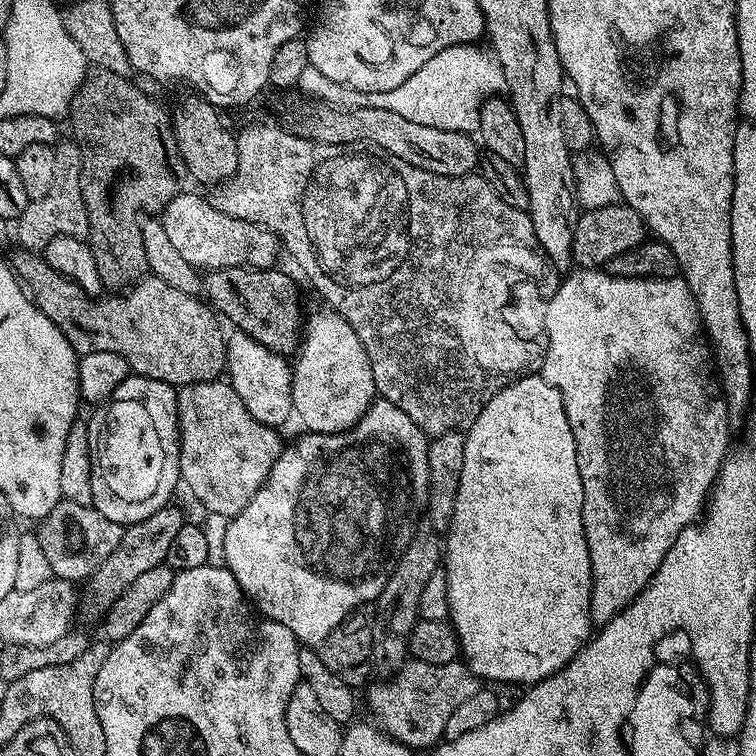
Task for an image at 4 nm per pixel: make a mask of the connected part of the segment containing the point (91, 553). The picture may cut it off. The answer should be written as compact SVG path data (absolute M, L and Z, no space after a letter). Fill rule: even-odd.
M61 499L59 504L53 504L52 509L44 513L37 528L40 529L35 529L34 535L38 542L42 542L42 550L50 561L53 577L84 582L96 573L106 558L110 558L110 554L114 554L114 550L118 550L125 525L110 522L110 518L102 518L96 508L87 504Z

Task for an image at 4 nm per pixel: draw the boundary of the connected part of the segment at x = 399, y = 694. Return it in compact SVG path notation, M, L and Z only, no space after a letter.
M409 659L399 672L380 678L368 692L368 704L376 715L375 723L392 739L406 747L431 749L444 740L450 714L471 695L482 690L482 681L459 659L431 664Z

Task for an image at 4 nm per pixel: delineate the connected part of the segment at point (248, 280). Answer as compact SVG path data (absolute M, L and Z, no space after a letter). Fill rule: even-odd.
M273 266L271 268L221 268L219 270L212 270L203 277L202 292L203 295L206 297L207 303L211 305L211 307L215 309L215 311L219 313L219 315L223 317L225 321L227 321L226 319L228 319L234 327L241 328L241 330L244 331L241 333L243 333L243 335L247 337L247 339L253 340L255 344L261 344L262 346L266 346L271 350L271 352L289 354L288 352L295 353L302 343L302 316L300 320L300 300L298 297L296 297L295 282L292 281L286 273L279 272L278 269L279 267Z

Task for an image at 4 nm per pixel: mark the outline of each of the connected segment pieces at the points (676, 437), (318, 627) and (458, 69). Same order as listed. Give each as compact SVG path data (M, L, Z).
M606 270L575 271L569 271L567 273L569 276L565 275L561 279L554 298L550 298L548 303L548 309L546 310L548 349L544 355L542 375L546 382L550 382L550 386L554 386L558 390L558 394L562 394L562 406L566 410L566 418L570 422L570 430L574 434L574 446L578 454L578 474L582 474L582 494L584 495L582 522L584 523L586 546L590 550L590 566L592 567L592 622L593 625L603 626L610 623L619 612L623 611L627 604L631 604L636 599L636 595L647 586L652 575L658 570L658 566L662 566L662 558L666 558L670 546L674 546L674 538L678 538L678 534L682 534L682 530L686 530L691 524L697 523L701 519L708 503L708 497L712 491L712 485L715 484L716 476L720 473L720 468L724 464L724 457L730 451L730 443L728 444L728 420L730 421L730 413L728 411L728 402L722 391L722 385L718 379L718 373L712 358L712 346L709 344L707 336L704 335L704 324L700 321L700 311L694 302L694 294L690 294L690 286L686 286L683 278L675 280L639 280L638 278L618 278L617 276L612 276Z
M375 399L362 414L362 418L354 427L347 428L344 432L322 434L321 432L305 431L292 445L285 447L274 462L268 475L268 481L259 488L250 498L250 502L236 516L231 517L226 530L226 554L224 564L238 578L238 586L242 586L245 596L258 609L259 615L267 616L274 622L282 622L290 634L294 634L301 645L319 646L338 626L354 611L371 605L384 592L384 587L389 587L393 579L398 562L410 546L412 536L416 533L422 517L428 507L428 487L430 486L430 462L428 461L429 437L425 436L422 429L414 426L414 421L394 406L389 400Z
M479 43L455 44L446 50L438 50L422 70L414 70L402 86L394 86L394 90L385 92L357 92L354 96L355 107L381 108L394 110L394 114L402 114L402 118L410 118L410 122L422 122L422 126L434 126L438 130L454 130L455 132L475 133L480 126L480 107L492 96L507 93L506 78L502 66L495 55L487 47L480 48Z

